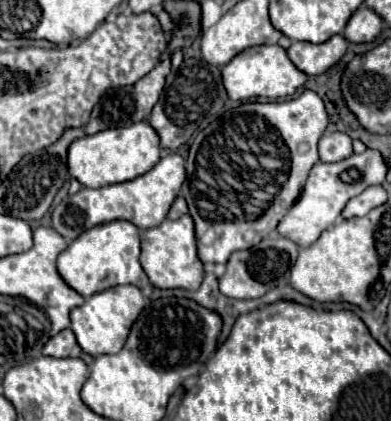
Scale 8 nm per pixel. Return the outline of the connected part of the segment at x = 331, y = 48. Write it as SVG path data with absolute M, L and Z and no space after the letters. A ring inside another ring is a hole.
M337 34L321 46L313 46L309 42L293 42L287 54L301 72L305 72L307 76L317 76L327 72L345 56L347 44L349 42L341 34Z

